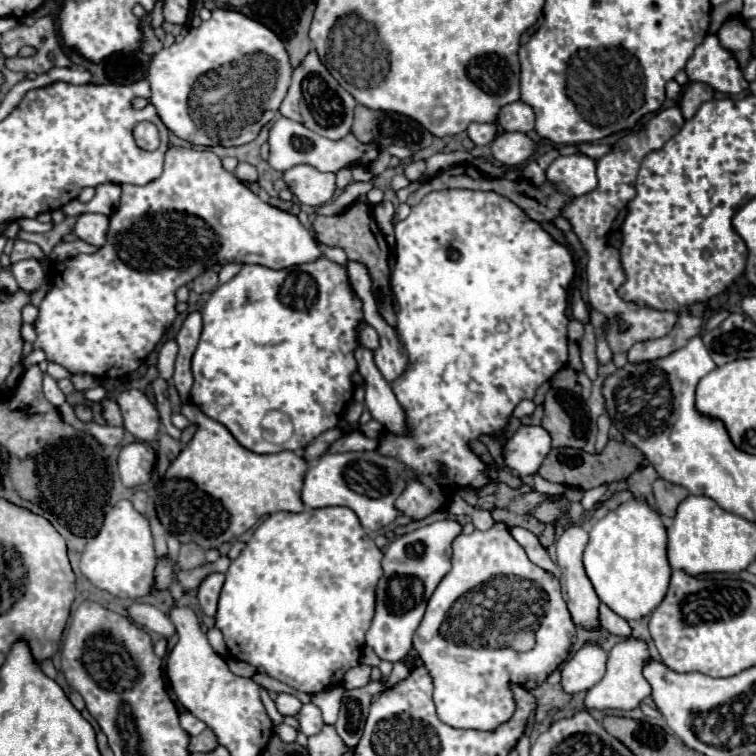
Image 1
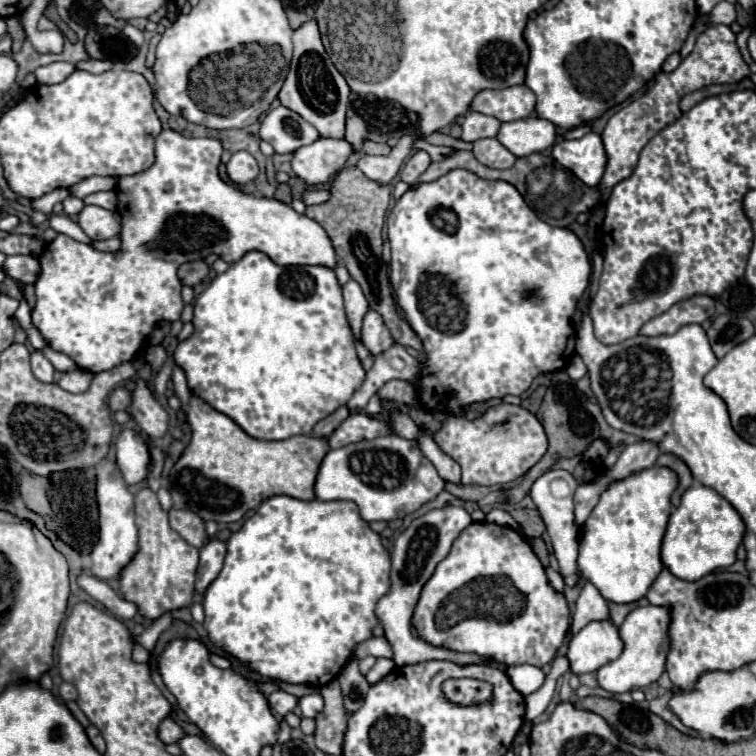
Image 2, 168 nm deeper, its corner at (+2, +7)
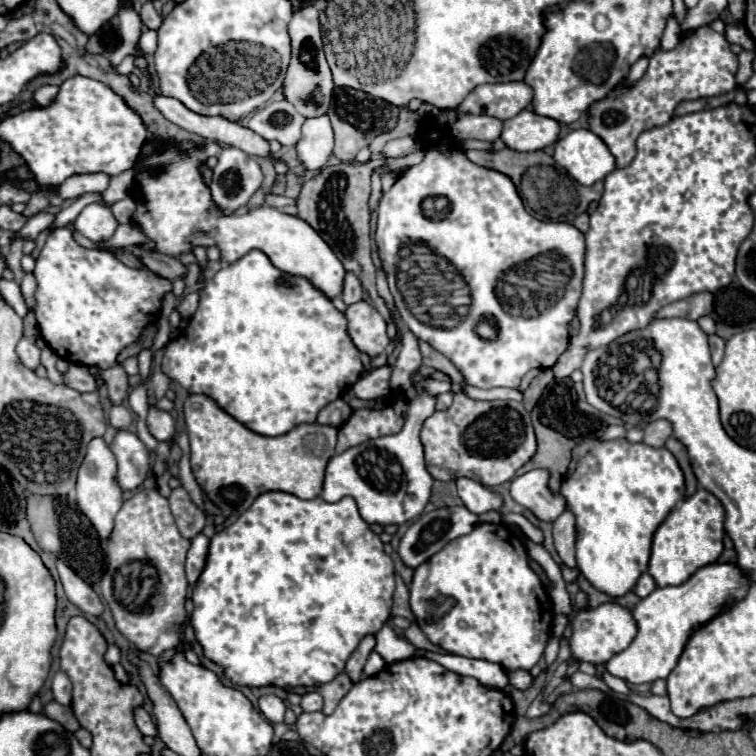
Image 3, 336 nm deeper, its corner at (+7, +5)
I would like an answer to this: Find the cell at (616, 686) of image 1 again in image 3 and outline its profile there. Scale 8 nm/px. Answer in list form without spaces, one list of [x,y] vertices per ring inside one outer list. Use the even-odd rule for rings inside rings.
[[[712,563],[698,569],[682,585],[654,589],[632,609],[632,617],[638,627],[634,641],[606,663],[606,671],[632,685],[666,679],[668,673],[674,669],[678,657],[682,655],[690,633],[702,623],[710,621],[714,615],[718,615],[728,603],[742,599],[748,591],[748,585],[750,581],[736,565]]]

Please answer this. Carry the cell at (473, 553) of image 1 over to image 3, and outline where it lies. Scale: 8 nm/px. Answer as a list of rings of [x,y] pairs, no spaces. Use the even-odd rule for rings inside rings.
[[[478,523],[474,531],[450,541],[442,551],[422,563],[410,583],[410,609],[422,633],[440,649],[494,661],[506,671],[532,669],[544,655],[554,623],[554,609],[540,577],[530,567],[516,531],[504,523]]]

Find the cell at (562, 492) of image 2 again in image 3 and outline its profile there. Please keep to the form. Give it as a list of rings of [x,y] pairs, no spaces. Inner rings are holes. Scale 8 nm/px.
[[[534,469],[520,477],[512,479],[510,495],[516,503],[530,509],[540,521],[554,523],[558,515],[566,509],[566,499],[560,493],[552,493],[548,489],[550,471]]]

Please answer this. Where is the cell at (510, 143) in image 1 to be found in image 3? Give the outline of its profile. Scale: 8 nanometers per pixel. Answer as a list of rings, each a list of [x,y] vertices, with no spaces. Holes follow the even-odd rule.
[[[524,109],[516,117],[504,121],[500,139],[512,151],[526,153],[526,151],[538,151],[552,145],[558,139],[556,131],[560,133],[560,125],[554,119]]]

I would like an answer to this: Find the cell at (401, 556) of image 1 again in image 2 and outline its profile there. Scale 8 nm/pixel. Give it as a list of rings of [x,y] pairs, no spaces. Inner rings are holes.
[[[445,505],[441,509],[433,509],[417,519],[411,521],[411,525],[397,537],[395,545],[393,545],[393,553],[391,553],[391,591],[377,603],[377,617],[381,619],[383,627],[385,627],[385,637],[389,639],[389,643],[393,645],[393,661],[397,667],[403,665],[413,665],[413,663],[421,663],[421,661],[451,661],[455,665],[485,665],[491,663],[493,659],[489,657],[481,657],[475,653],[457,653],[457,651],[449,651],[443,647],[435,647],[425,643],[423,639],[415,639],[411,635],[411,615],[413,609],[417,605],[419,593],[425,585],[425,581],[431,577],[431,573],[435,571],[435,565],[449,553],[453,541],[459,537],[459,533],[469,527],[473,523],[471,515],[463,509],[463,507],[455,507],[455,505]]]

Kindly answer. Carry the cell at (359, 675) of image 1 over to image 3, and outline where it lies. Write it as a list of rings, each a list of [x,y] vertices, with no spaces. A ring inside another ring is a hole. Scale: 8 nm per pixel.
[[[372,653],[372,655],[370,655],[370,659],[366,661],[364,675],[368,675],[368,677],[370,677],[370,675],[376,675],[384,665],[386,665],[386,663],[384,663],[384,659],[382,659],[378,653]]]

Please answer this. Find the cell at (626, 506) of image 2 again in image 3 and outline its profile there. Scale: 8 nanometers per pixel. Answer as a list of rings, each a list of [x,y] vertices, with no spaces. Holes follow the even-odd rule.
[[[590,439],[572,451],[572,463],[560,493],[566,497],[570,511],[576,515],[576,563],[580,575],[610,597],[624,597],[634,589],[638,575],[648,569],[654,531],[672,507],[684,499],[684,475],[674,455],[666,449],[654,449],[644,443],[628,443],[626,439]]]

